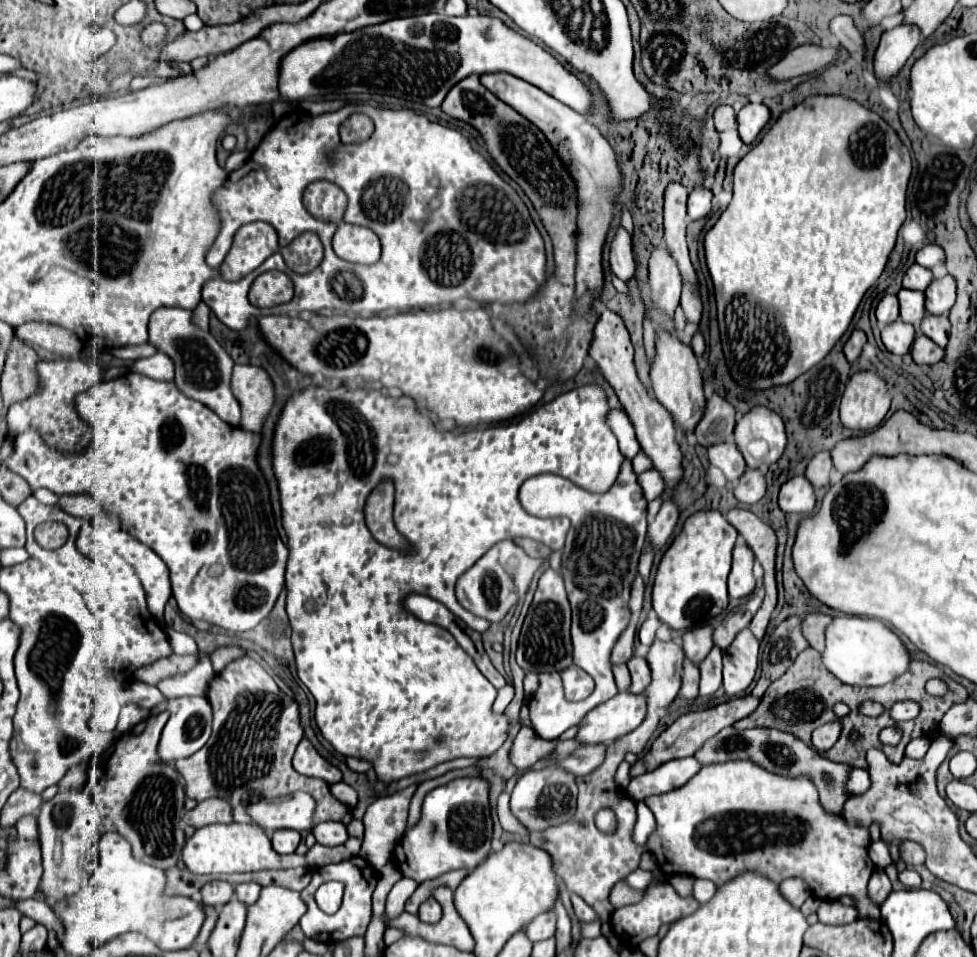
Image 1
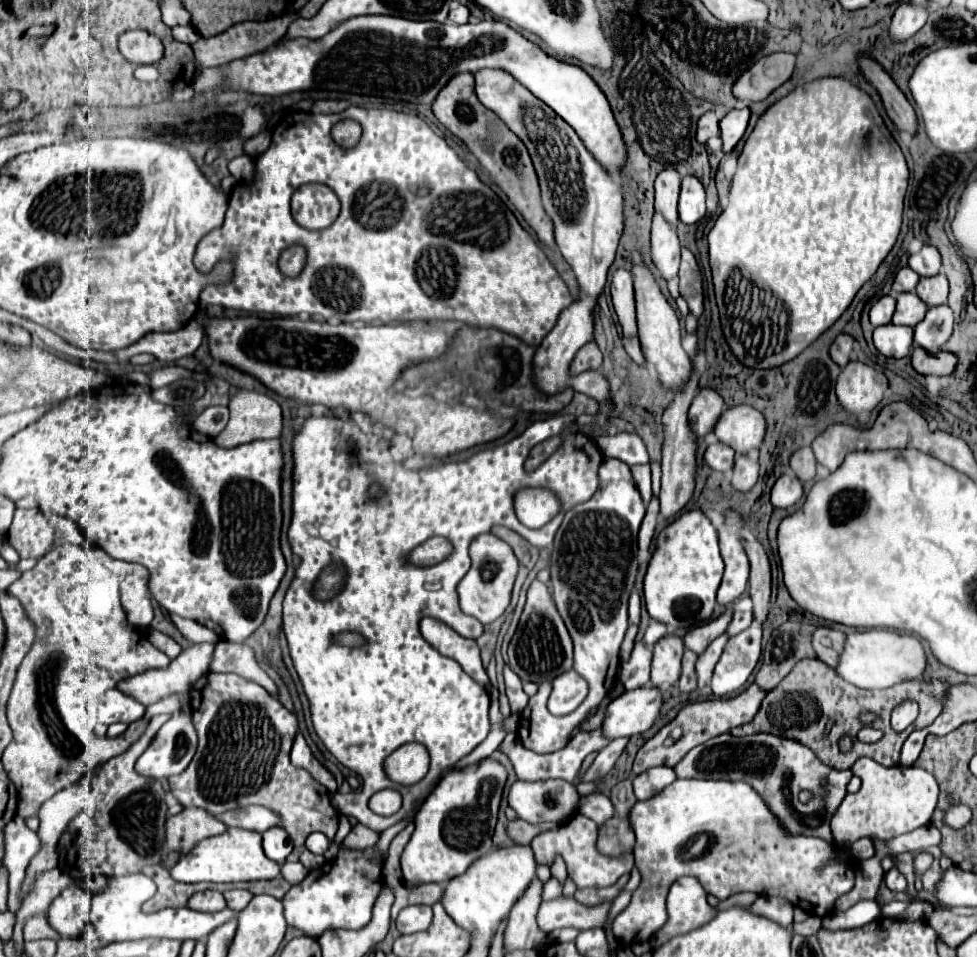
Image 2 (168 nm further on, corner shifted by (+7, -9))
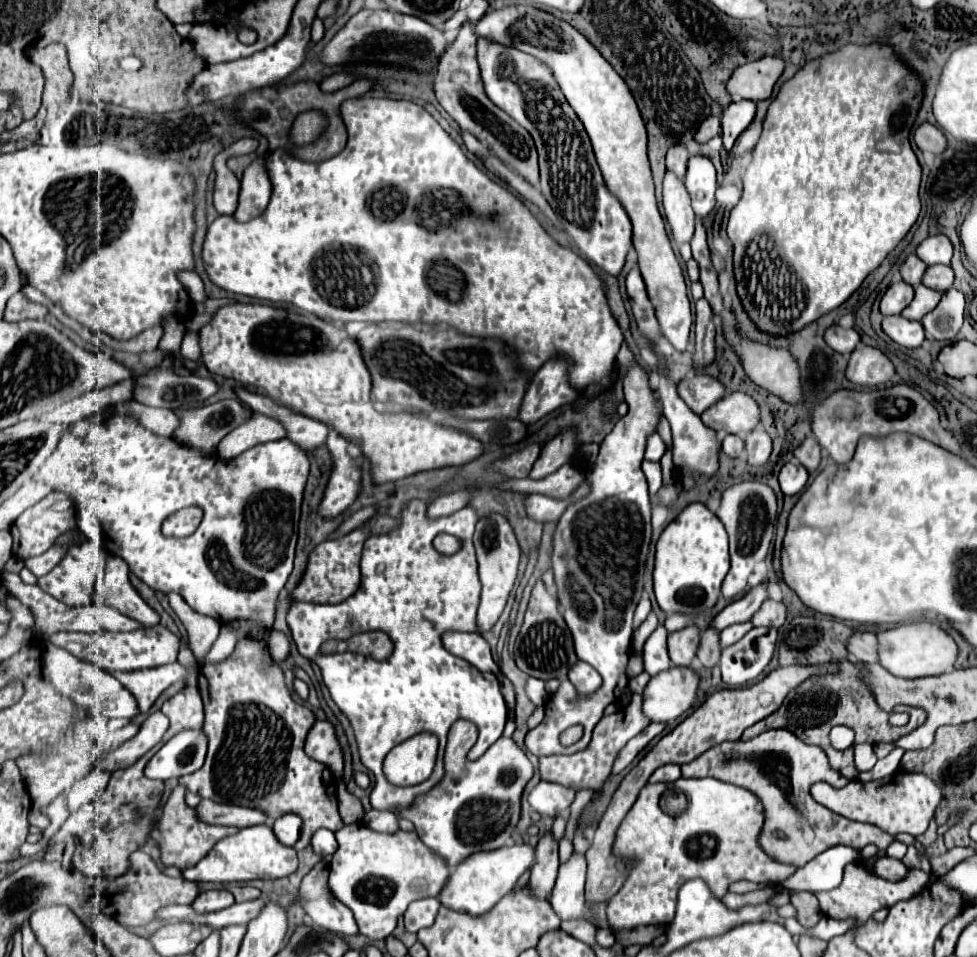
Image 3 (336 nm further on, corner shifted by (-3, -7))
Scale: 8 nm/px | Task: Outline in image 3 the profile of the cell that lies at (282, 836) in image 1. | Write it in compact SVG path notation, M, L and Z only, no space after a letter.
M285 814L283 818L277 818L273 824L273 832L279 838L279 842L291 848L299 840L299 830L301 830L301 818L297 814Z

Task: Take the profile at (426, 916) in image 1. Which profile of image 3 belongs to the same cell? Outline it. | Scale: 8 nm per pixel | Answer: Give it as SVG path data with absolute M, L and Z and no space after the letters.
M423 898L411 902L411 906L405 912L405 928L409 932L419 932L421 928L427 928L435 922L435 916L441 908L439 898Z

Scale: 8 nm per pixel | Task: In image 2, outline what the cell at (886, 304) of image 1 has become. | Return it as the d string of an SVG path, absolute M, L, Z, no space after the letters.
M881 296L881 298L873 304L873 308L871 308L871 312L869 312L871 324L873 324L873 326L889 324L893 312L895 312L895 298L893 298L893 296Z

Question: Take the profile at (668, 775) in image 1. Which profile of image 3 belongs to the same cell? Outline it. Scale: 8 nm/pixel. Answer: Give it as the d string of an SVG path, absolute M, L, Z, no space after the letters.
M665 764L663 768L657 768L651 778L649 784L657 784L657 782L675 782L681 778L681 770L677 764Z

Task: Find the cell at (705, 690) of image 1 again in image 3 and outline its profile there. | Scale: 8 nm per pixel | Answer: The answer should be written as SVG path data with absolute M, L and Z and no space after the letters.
M743 622L743 624L733 624L729 628L725 628L719 638L721 638L721 648L727 648L731 644L735 644L737 640L741 640L747 632L751 630L751 622Z

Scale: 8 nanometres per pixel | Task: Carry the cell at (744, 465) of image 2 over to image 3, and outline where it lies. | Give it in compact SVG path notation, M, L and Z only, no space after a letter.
M755 428L751 434L747 434L745 454L751 466L763 466L769 460L771 438L767 436L767 432L763 432L763 428Z

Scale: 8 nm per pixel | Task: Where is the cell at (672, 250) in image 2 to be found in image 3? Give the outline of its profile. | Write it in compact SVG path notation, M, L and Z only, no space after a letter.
M667 172L663 180L663 208L675 242L677 244L691 242L695 228L695 214L687 198L685 184L679 182L671 172Z

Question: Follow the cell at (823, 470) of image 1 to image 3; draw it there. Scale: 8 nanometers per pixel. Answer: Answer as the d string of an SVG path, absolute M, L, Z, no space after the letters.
M807 438L807 442L803 442L803 446L799 446L799 450L795 450L795 458L809 470L815 472L821 460L821 448L815 442L815 438Z

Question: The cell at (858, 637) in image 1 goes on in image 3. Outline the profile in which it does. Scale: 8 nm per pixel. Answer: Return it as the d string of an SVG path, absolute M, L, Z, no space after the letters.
M911 622L877 632L877 652L879 664L889 674L897 678L925 678L953 670L957 658L957 644L945 630L939 628L937 622Z

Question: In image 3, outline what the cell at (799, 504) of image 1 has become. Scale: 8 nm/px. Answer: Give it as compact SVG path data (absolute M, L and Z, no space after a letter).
M797 462L785 464L779 472L779 484L781 484L781 490L785 496L795 496L807 484L807 470Z

